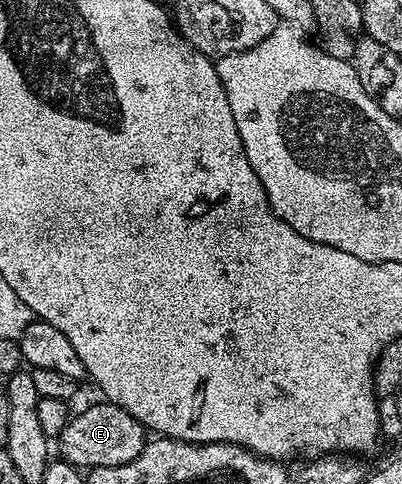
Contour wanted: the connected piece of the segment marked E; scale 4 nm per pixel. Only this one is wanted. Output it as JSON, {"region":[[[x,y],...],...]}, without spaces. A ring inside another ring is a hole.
{"region":[[[101,400],[95,406],[71,417],[60,439],[61,457],[79,468],[96,466],[124,466],[142,455],[148,443],[148,431],[124,408],[109,400]]]}

